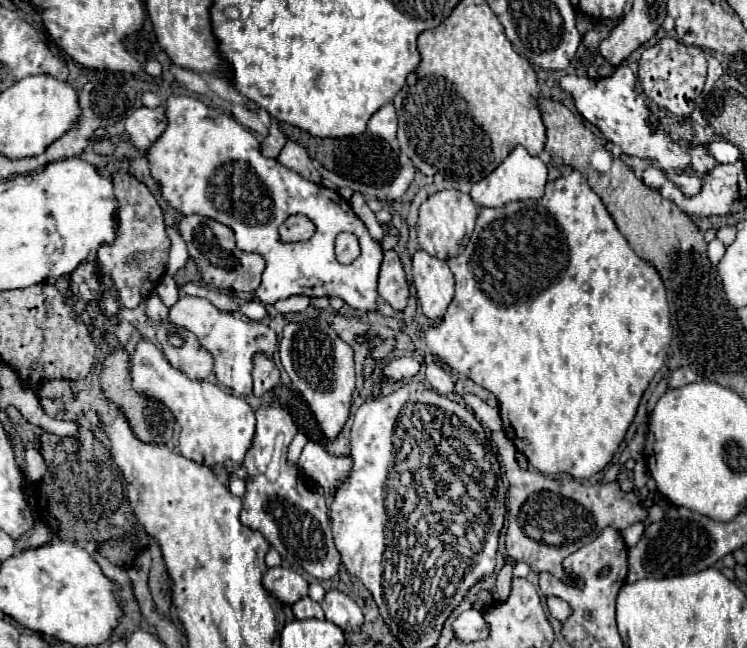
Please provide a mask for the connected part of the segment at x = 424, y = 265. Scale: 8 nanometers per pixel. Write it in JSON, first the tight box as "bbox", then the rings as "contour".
{"bbox":[412,249,454,319],"contour":[[[420,249],[412,255],[412,279],[424,315],[442,319],[454,297],[454,275],[448,263]]]}

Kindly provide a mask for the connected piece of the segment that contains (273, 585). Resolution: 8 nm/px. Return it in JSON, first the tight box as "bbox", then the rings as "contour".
{"bbox":[262,567,308,605],"contour":[[[286,567],[266,569],[262,575],[262,585],[270,595],[274,595],[284,605],[294,605],[298,599],[306,597],[308,589],[306,579]]]}

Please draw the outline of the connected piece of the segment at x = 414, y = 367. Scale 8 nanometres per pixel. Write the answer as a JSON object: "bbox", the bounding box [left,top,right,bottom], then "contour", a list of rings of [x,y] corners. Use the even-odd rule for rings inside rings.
{"bbox":[380,357,420,383],"contour":[[[394,357],[394,359],[388,359],[388,361],[382,365],[380,373],[382,373],[388,381],[398,383],[398,381],[402,381],[402,379],[408,379],[408,377],[416,375],[418,369],[420,369],[418,359],[414,359],[414,357]]]}

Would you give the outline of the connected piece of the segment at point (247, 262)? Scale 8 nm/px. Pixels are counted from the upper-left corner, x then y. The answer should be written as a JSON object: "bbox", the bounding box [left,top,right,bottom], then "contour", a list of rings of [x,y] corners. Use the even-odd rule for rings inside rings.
{"bbox":[180,215,264,293],"contour":[[[190,215],[190,217],[182,217],[180,235],[208,287],[250,291],[250,293],[254,293],[254,289],[258,289],[264,261],[256,253],[242,253],[234,245],[234,231],[230,227],[226,227],[214,219],[208,219],[208,217]]]}

